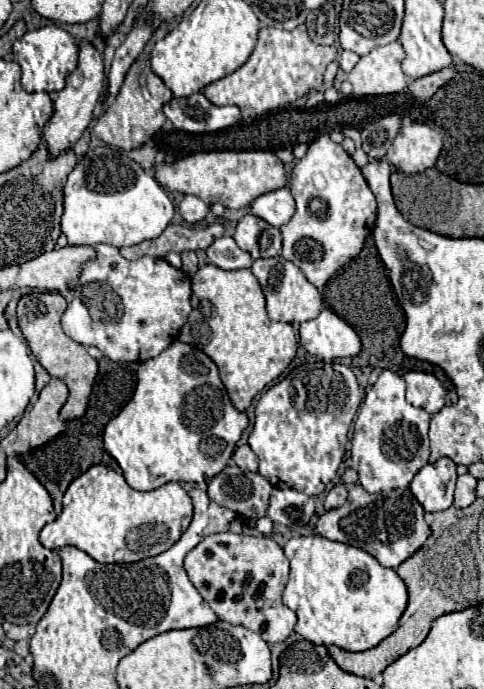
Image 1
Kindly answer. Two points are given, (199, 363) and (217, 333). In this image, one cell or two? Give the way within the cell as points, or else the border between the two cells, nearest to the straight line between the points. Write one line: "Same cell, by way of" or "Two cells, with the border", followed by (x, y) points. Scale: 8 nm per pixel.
Two cells, with the border (178, 339), (202, 350), (204, 354), (207, 354), (214, 361), (232, 404), (238, 410), (245, 412)

